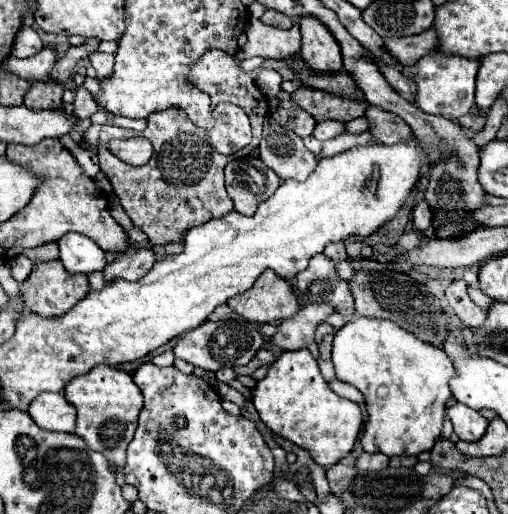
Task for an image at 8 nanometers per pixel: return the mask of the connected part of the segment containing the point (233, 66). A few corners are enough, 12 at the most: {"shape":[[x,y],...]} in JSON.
{"shape":[[212,49],[192,65],[190,81],[212,101],[230,101],[252,115],[258,147],[270,109],[240,59]]}

